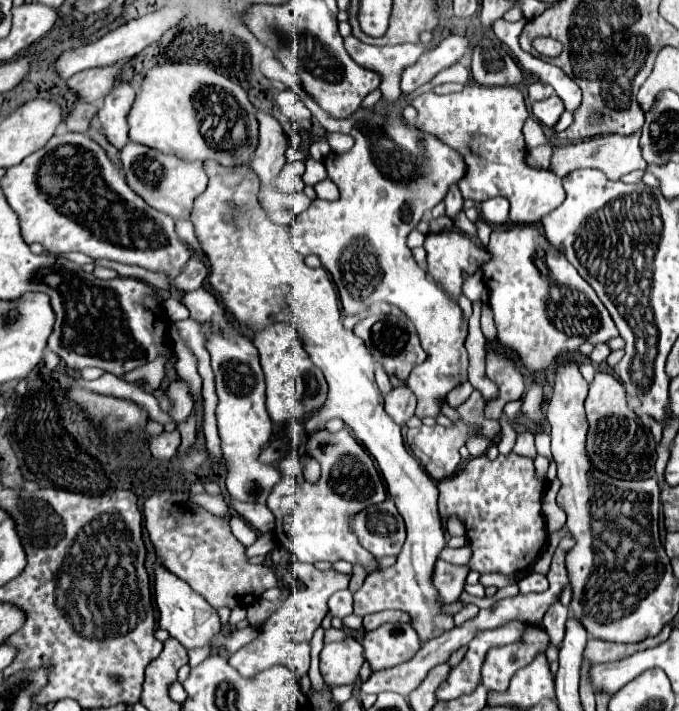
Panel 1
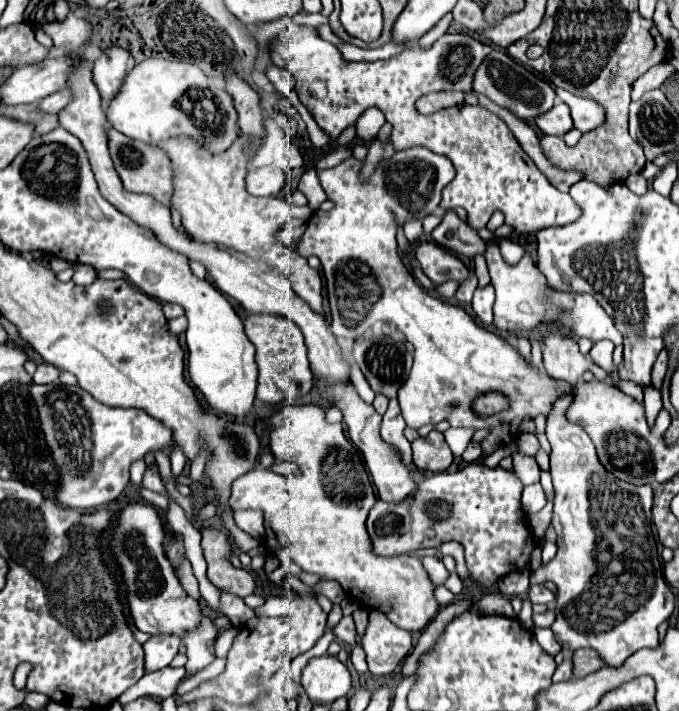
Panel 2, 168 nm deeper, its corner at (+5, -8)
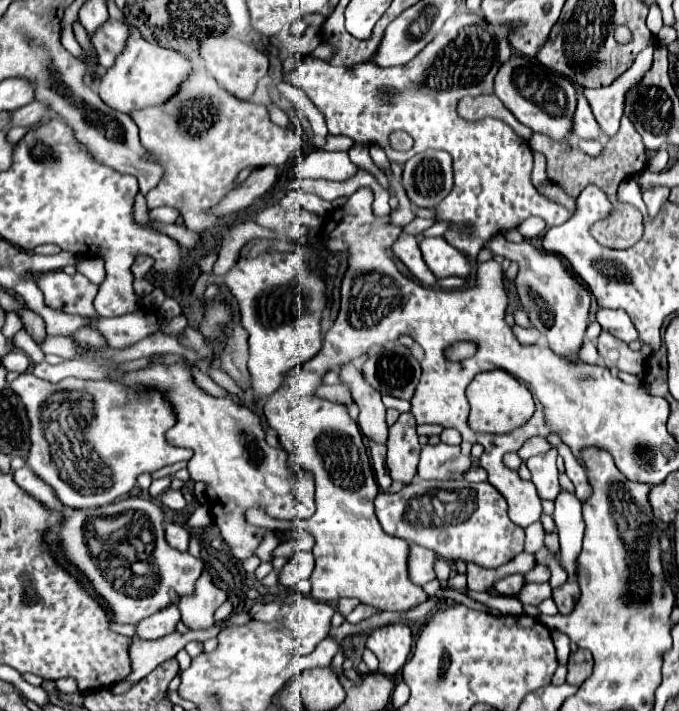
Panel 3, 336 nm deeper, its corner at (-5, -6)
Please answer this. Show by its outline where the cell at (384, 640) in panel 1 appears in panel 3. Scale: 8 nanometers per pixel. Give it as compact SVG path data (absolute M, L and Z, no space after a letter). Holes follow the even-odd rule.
M391 623L381 629L371 631L367 637L367 649L371 649L379 659L379 671L385 675L395 675L405 665L413 645L413 633L405 623Z

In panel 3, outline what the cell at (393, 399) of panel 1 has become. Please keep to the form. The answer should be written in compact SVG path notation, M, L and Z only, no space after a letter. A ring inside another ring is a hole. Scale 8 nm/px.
M401 413L399 419L389 427L387 437L387 467L393 481L411 483L417 473L421 445L417 439L415 419L411 413Z

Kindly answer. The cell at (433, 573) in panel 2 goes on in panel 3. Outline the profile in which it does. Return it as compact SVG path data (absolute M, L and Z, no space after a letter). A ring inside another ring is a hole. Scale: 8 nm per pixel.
M411 545L411 557L409 557L409 577L415 581L415 585L425 585L433 581L435 575L435 561L437 555L431 549L423 549L419 545Z

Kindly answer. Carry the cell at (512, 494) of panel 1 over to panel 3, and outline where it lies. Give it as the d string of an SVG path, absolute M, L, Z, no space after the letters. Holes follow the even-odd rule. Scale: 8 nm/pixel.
M413 481L411 485L403 487L399 493L379 493L375 499L375 513L379 513L379 523L385 533L405 539L407 543L423 545L435 551L439 557L463 559L473 561L481 567L495 569L507 561L511 561L517 553L523 551L525 531L511 523L507 517L507 501L491 483L469 483L469 481Z

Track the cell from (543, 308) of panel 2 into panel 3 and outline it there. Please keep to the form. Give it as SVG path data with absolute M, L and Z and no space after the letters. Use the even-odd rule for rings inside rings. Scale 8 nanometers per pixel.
M601 307L595 313L595 321L603 327L603 331L615 335L617 339L621 339L625 343L631 343L631 341L637 339L635 325L627 317L627 313L623 313L623 309L605 309L605 307Z

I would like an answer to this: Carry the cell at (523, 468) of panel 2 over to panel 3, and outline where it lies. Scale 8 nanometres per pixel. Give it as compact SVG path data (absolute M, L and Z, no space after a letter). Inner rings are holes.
M549 451L545 455L535 455L527 461L527 467L531 471L531 481L537 487L537 493L541 499L555 499L559 493L559 479L557 479L557 451Z

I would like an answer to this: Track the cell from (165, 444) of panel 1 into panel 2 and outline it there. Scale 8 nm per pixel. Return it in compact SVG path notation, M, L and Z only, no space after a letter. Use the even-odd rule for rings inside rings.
M147 469L145 479L143 479L143 487L151 489L153 493L159 493L159 495L163 495L163 497L169 497L167 491L157 491L157 489L163 487L163 481L161 481L161 477L159 477L159 473L157 473L155 469Z

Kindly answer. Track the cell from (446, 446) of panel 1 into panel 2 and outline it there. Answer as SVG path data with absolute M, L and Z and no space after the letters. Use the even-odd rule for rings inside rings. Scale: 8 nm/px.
M435 429L427 437L415 439L411 447L413 447L413 463L421 471L443 471L443 467L449 467L453 461L451 449L443 441L443 435Z

